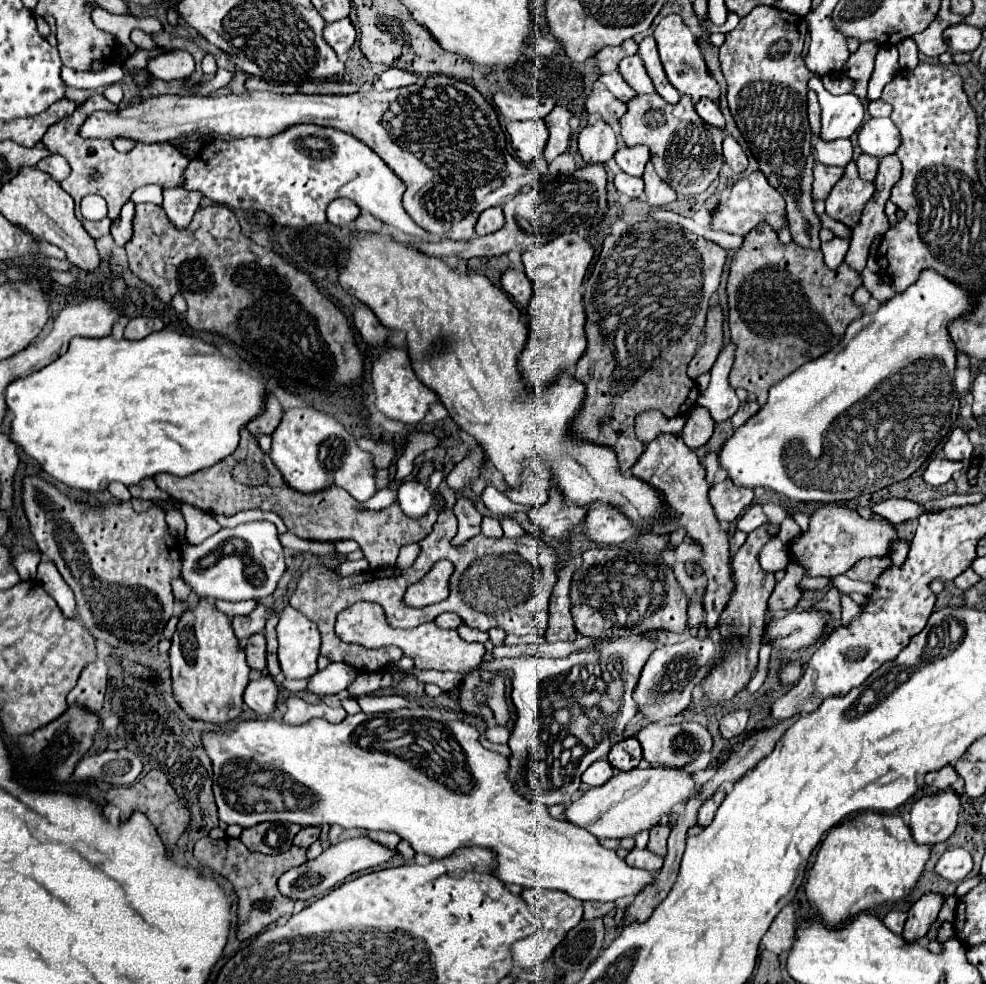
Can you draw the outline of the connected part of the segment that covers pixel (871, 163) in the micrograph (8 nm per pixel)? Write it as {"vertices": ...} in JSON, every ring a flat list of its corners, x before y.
{"vertices":[[862,154,862,156,856,160,856,164,858,164,860,178,862,178,862,180,872,182,872,180,874,180,874,176,876,176,876,172,878,172,878,158,872,158,872,156]]}

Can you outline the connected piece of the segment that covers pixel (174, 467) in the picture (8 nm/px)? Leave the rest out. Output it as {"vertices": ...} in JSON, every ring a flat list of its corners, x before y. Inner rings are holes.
{"vertices":[[174,330,152,332,134,342,114,340,112,336,78,336,72,338,64,356,8,384,6,404,14,412,10,438,36,458,50,476,78,490,100,492,110,482,130,486,160,472,188,476,230,456,238,446,240,428,264,412,266,396,278,388,290,394,298,392,296,384,268,380,256,364,246,362,244,366,236,358,224,356,216,346]]}

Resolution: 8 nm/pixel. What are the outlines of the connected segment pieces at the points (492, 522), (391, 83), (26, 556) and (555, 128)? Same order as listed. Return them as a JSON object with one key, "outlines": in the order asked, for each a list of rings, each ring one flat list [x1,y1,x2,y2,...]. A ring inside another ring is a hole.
{"outlines":[[[484,518,482,520,482,534,484,536,492,536,492,538,500,538,502,536,502,526,498,518]],[[388,68,386,72,382,72,380,76,380,82,386,90,392,90,392,88,402,88,402,86,410,86,416,82,416,76,406,72,406,70,398,70,398,68]],[[24,552,14,558,14,566,16,566,18,574,22,576,22,580,36,578,36,568,38,568,40,560,42,560,40,552]],[[556,106,546,118,546,126,548,126,548,142,546,142,546,148,544,148,544,158,546,162,552,162,556,156,560,156,566,146,568,146,568,140,570,140,570,124,568,120,572,118,572,114,562,108,562,106]]]}

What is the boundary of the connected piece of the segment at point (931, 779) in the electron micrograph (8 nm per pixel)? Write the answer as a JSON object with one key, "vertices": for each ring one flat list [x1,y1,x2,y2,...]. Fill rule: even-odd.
{"vertices":[[948,764,948,766,944,766,944,768,940,768,940,770,934,770,934,772,930,772,930,774,926,774,926,784,930,786,936,786,938,790,944,790,944,788,948,788,950,784,954,784,958,780,958,774,954,772,954,768]]}

